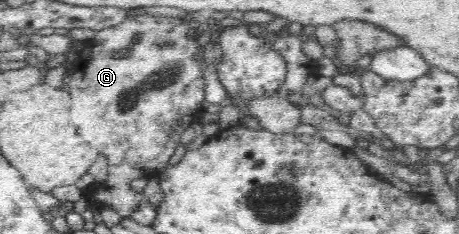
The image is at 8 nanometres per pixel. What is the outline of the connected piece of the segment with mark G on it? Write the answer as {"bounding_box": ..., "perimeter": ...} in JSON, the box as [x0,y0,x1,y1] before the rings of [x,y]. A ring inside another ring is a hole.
{"bounding_box":[69,16,206,218],"perimeter":[[[128,16],[121,24],[95,33],[95,37],[86,41],[84,49],[75,57],[69,83],[73,101],[69,117],[71,123],[79,127],[81,137],[109,161],[108,178],[104,182],[83,188],[82,195],[114,209],[123,218],[130,217],[135,209],[147,202],[145,194],[135,192],[129,185],[130,182],[140,177],[149,177],[155,169],[166,167],[175,149],[181,145],[183,132],[192,121],[201,120],[201,104],[205,93],[203,67],[206,64],[197,57],[203,57],[204,47],[197,43],[195,37],[189,37],[189,28],[190,25],[184,19],[175,17]],[[122,49],[129,50],[127,57],[115,57],[115,53]]]}

